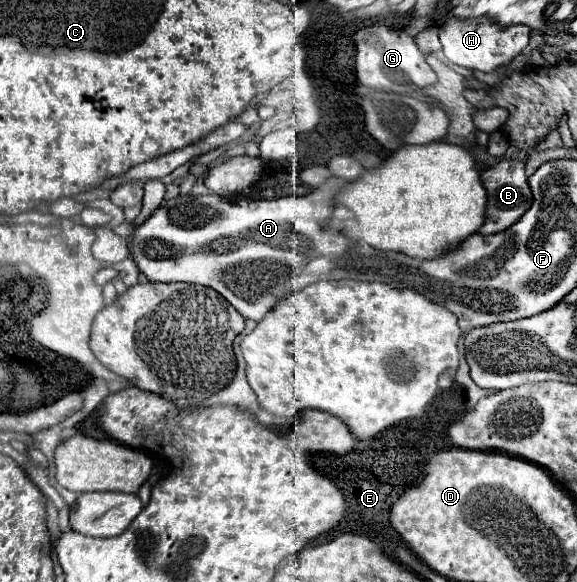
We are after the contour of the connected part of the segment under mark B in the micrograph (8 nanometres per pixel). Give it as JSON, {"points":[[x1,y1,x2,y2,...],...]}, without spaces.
{"points":[[502,159,494,167,486,169,482,173,484,187,488,191,488,221,482,225,482,235,494,235,500,231,506,231,512,227,520,217,530,209,534,195,528,185,528,175,526,175,526,163,520,159]]}

